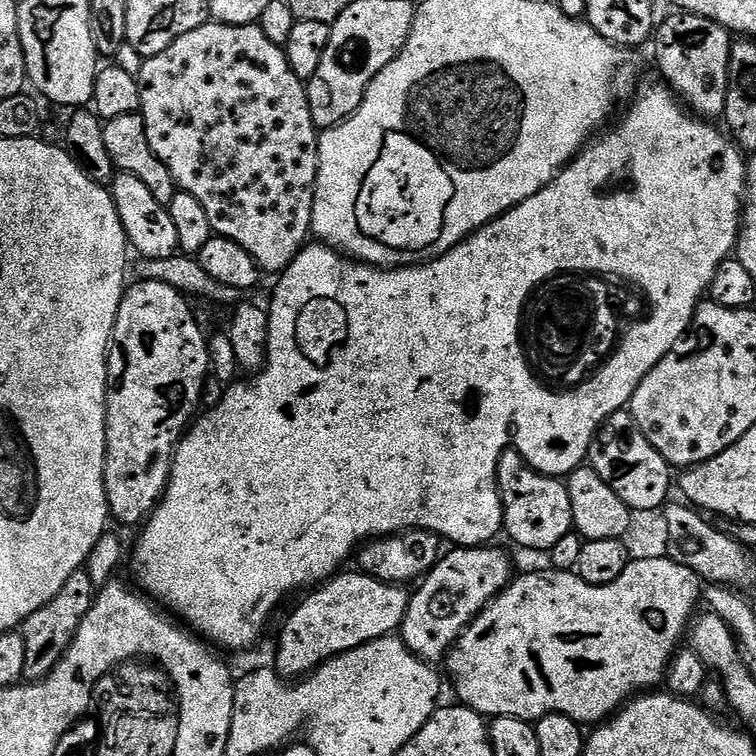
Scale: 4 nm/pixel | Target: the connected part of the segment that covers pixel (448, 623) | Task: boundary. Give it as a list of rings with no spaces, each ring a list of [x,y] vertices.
[[[456,546],[451,549],[453,552],[445,551],[428,575],[419,581],[420,589],[409,595],[406,618],[400,623],[398,635],[419,660],[443,661],[470,621],[512,583],[511,558],[502,549],[492,547],[496,546]]]

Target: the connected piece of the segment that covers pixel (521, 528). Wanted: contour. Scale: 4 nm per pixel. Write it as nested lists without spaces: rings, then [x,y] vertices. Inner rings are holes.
[[[515,450],[504,452],[496,468],[496,486],[504,507],[503,531],[516,544],[532,552],[547,554],[551,548],[573,531],[570,494],[567,483],[555,476],[544,476],[520,457]]]

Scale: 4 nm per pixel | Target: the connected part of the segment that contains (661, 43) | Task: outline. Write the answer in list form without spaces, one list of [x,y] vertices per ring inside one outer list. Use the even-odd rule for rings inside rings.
[[[672,10],[669,13],[665,20],[663,17],[659,21],[654,32],[656,64],[664,75],[663,83],[671,88],[697,117],[723,117],[730,54],[734,43],[733,33],[718,26],[718,22],[710,22],[710,18],[702,18],[702,14],[679,10]]]

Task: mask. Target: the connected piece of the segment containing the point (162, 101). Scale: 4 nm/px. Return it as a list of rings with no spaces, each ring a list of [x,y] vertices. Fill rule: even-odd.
[[[209,22],[198,26],[198,30],[190,30],[190,34],[182,34],[182,38],[170,42],[170,46],[162,50],[162,54],[147,57],[143,61],[138,79],[140,81],[139,114],[146,126],[146,138],[150,138],[150,150],[154,150],[154,154],[158,154],[162,162],[166,162],[166,170],[170,170],[177,189],[186,194],[194,194],[194,198],[198,198],[198,202],[205,208],[210,218],[213,233],[238,242],[238,246],[242,246],[242,250],[246,250],[246,254],[254,258],[261,273],[285,272],[290,262],[294,262],[301,248],[305,247],[312,230],[312,207],[316,193],[316,175],[320,165],[320,137],[314,118],[310,114],[305,81],[300,80],[298,74],[294,74],[294,70],[290,70],[290,62],[286,58],[283,47],[270,42],[270,38],[262,34],[259,23],[234,26]]]

